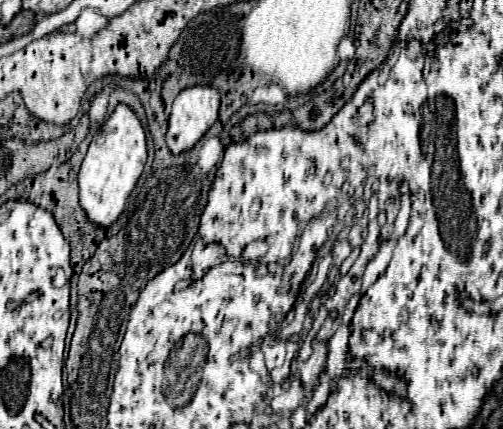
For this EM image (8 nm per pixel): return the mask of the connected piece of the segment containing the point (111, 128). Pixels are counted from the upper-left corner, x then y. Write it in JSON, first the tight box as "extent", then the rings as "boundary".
{"extent":[78,103,146,227],"boundary":[[[120,103],[114,109],[114,113],[106,119],[102,129],[94,135],[78,173],[80,205],[92,223],[108,227],[118,219],[118,215],[126,207],[132,189],[136,187],[136,181],[144,171],[144,165],[146,165],[144,127],[136,113]]]}

